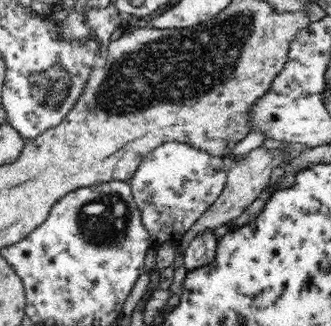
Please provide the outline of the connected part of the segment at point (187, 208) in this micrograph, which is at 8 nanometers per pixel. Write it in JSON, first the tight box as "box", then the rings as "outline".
{"box":[129,142,228,247],"outline":[[[168,142],[153,149],[142,161],[134,175],[129,179],[134,203],[142,212],[142,226],[148,230],[154,247],[164,243],[178,245],[181,237],[202,217],[202,214],[216,199],[227,182],[228,160],[210,155],[193,145],[182,142]]]}

